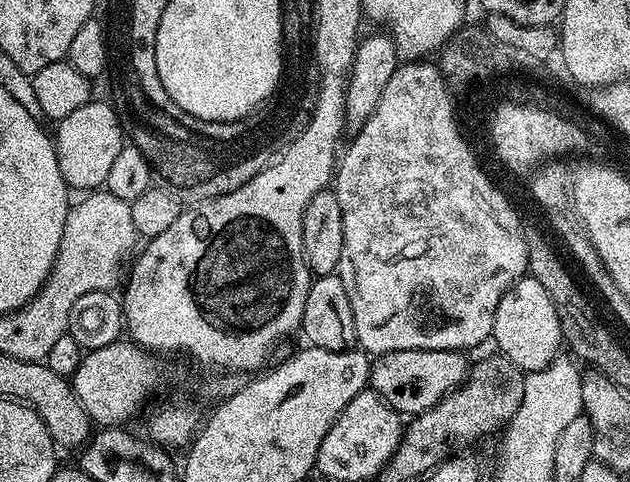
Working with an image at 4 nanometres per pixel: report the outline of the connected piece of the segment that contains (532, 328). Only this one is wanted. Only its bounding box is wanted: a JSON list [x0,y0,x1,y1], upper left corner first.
[491,277,564,373]

